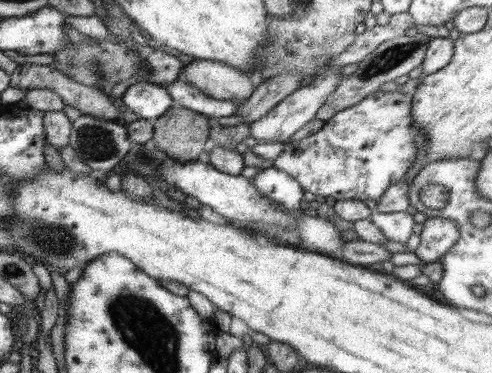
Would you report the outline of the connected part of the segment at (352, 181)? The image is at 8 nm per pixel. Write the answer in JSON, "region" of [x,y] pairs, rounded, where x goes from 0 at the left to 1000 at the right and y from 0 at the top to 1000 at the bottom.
{"region":[[[785,241],[760,247],[724,284],[687,298],[642,359],[610,381],[577,383],[577,405],[557,429],[557,448],[608,480],[618,509],[636,523],[679,531],[683,539],[752,534],[768,542],[797,496],[821,475],[843,432],[850,394],[841,383],[846,343],[837,338],[835,284],[837,252]]]}

